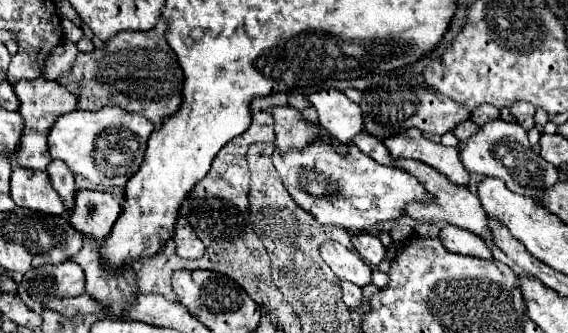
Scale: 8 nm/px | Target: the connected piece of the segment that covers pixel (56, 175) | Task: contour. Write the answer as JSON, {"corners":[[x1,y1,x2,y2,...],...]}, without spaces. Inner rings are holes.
{"corners":[[52,160,46,168,50,180,52,180,52,186,54,190,60,194,64,206,66,206,66,212,64,216,72,210,72,204,74,204,74,194,76,194,76,186,74,186,74,174,72,170,68,168,66,162,62,160]]}

